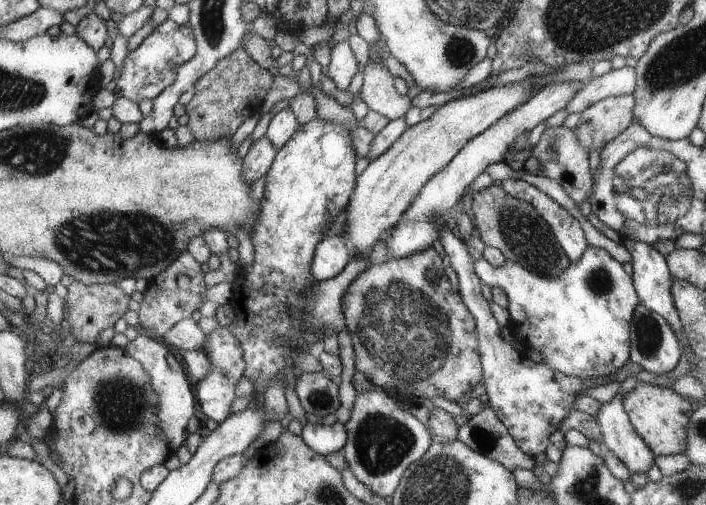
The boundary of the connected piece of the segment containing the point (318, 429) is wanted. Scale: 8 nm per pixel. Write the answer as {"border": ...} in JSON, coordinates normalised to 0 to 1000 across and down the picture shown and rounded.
{"border":[[[472,828],[456,840],[433,838],[424,861],[445,895],[456,903],[482,895],[493,875],[490,840]]]}

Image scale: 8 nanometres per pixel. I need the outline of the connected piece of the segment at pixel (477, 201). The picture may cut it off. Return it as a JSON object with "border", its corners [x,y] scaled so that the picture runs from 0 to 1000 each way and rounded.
{"border":[[[694,360],[688,372],[670,380],[667,422],[674,465],[687,487],[708,495],[718,517],[738,523],[745,533],[779,550],[793,547],[807,527],[800,495],[761,414],[749,398],[722,388],[708,366]]]}

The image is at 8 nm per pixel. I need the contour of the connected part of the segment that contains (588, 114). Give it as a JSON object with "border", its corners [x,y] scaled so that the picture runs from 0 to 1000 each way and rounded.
{"border":[[[897,186],[861,190],[823,222],[822,242],[813,251],[819,281],[840,301],[875,273],[898,236]]]}

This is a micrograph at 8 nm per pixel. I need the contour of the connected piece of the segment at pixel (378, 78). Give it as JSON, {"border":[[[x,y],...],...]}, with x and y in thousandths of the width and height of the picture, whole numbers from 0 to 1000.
{"border":[[[521,117],[518,127],[510,127],[508,135],[513,139],[513,147],[516,147],[516,162],[511,172],[510,192],[521,210],[523,218],[533,220],[538,226],[544,244],[572,234],[584,212],[582,194],[579,194],[576,186],[569,188],[561,178],[557,162],[558,156],[547,129],[530,127],[527,117]]]}

